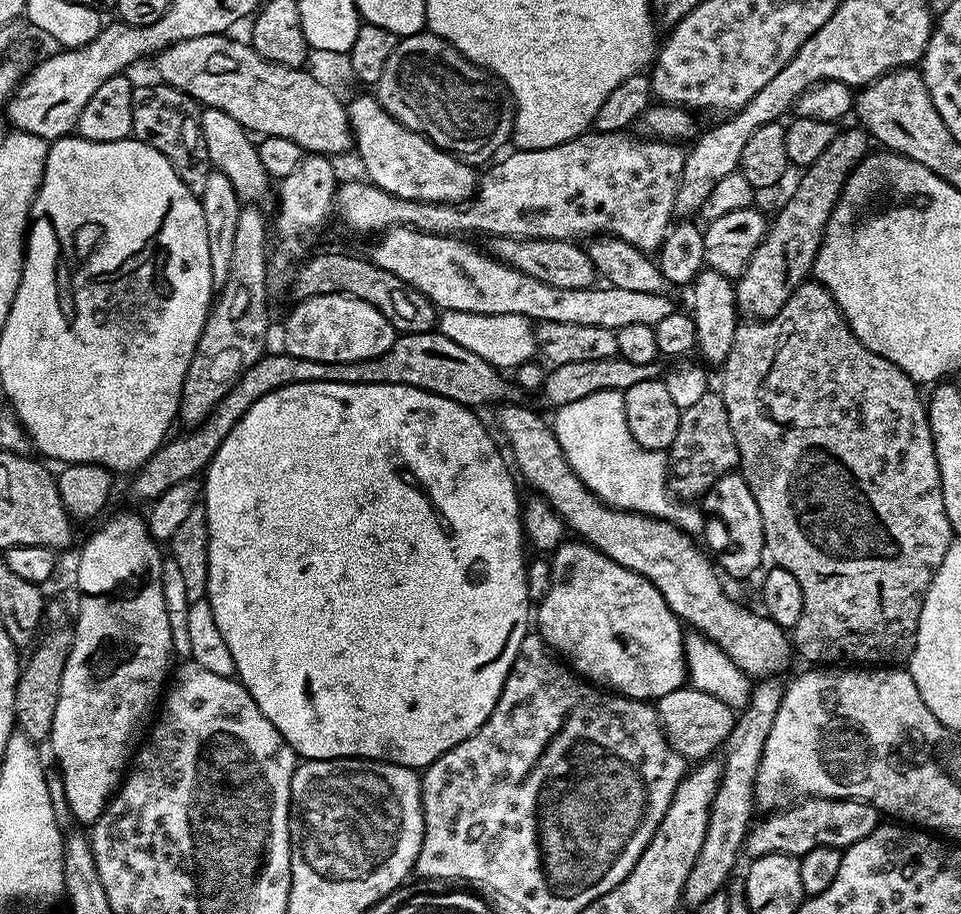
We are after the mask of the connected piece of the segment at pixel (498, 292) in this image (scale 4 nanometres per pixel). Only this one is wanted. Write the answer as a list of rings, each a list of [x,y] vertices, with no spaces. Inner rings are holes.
[[[389,228],[387,232],[379,237],[380,240],[373,246],[370,252],[371,260],[378,266],[382,266],[382,270],[390,270],[390,274],[398,274],[398,278],[402,278],[402,282],[406,282],[410,286],[414,286],[414,290],[418,290],[422,294],[426,294],[426,298],[430,298],[430,302],[435,304],[437,309],[445,312],[469,312],[470,314],[486,314],[493,316],[494,314],[514,314],[515,316],[524,316],[530,322],[539,322],[549,320],[550,322],[574,322],[578,326],[602,326],[603,328],[611,328],[613,330],[622,326],[630,326],[633,322],[642,322],[643,324],[655,325],[662,322],[662,318],[666,318],[666,314],[670,314],[674,310],[674,304],[668,296],[659,296],[658,294],[638,294],[637,292],[619,292],[617,288],[611,286],[593,286],[583,288],[582,290],[562,290],[554,286],[546,286],[546,282],[538,282],[538,278],[530,278],[530,274],[522,274],[522,270],[514,270],[508,264],[504,264],[501,260],[497,260],[495,256],[487,251],[475,248],[472,244],[467,244],[467,239],[451,236],[435,236],[433,232],[418,232],[414,228]]]

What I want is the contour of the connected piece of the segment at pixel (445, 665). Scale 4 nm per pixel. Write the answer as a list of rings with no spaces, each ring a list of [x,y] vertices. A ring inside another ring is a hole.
[[[302,382],[282,386],[258,398],[258,402],[254,402],[254,406],[250,406],[250,410],[242,414],[242,418],[232,427],[230,434],[226,434],[222,446],[218,446],[214,458],[209,462],[206,475],[202,480],[202,503],[208,515],[208,595],[206,598],[210,602],[210,610],[214,610],[214,622],[218,622],[218,630],[222,630],[222,638],[226,638],[226,646],[230,646],[230,654],[234,654],[236,676],[240,683],[252,695],[258,710],[262,710],[262,714],[270,718],[278,734],[282,734],[284,741],[296,751],[297,757],[304,760],[341,760],[347,756],[354,756],[357,760],[382,760],[385,764],[397,764],[423,770],[438,758],[442,758],[442,754],[446,754],[454,746],[458,746],[463,740],[474,735],[482,726],[482,722],[490,718],[500,697],[502,686],[508,677],[508,671],[511,670],[514,658],[518,654],[518,646],[522,646],[522,638],[530,631],[530,608],[528,612],[530,599],[527,594],[525,572],[526,537],[522,523],[522,496],[516,493],[517,481],[514,479],[513,469],[505,453],[503,451],[500,453],[496,449],[491,434],[484,429],[483,422],[476,415],[473,409],[465,405],[414,386]]]

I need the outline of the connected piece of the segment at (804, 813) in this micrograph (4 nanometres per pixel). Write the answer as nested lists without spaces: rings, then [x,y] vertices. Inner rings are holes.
[[[810,799],[810,800],[801,800],[798,804],[793,804],[790,808],[782,808],[775,812],[767,813],[763,818],[757,819],[755,823],[751,825],[748,829],[748,839],[746,841],[746,852],[749,857],[755,858],[758,856],[765,856],[766,854],[786,854],[787,856],[801,857],[805,856],[807,852],[810,850],[814,850],[817,848],[819,844],[822,846],[830,846],[831,848],[845,849],[851,846],[854,842],[858,842],[862,838],[866,838],[866,834],[870,834],[876,829],[876,825],[881,823],[882,816],[881,813],[877,812],[876,807],[873,804],[867,804],[866,802],[862,802],[861,800],[818,800],[818,799]]]

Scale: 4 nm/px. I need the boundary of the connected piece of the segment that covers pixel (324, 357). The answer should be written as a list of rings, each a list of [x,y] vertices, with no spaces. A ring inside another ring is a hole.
[[[322,294],[296,300],[293,305],[292,313],[284,324],[282,348],[294,358],[310,358],[314,362],[362,362],[366,358],[378,358],[378,354],[386,354],[398,335],[396,327],[382,314],[378,314],[370,302],[362,302],[353,296]]]

